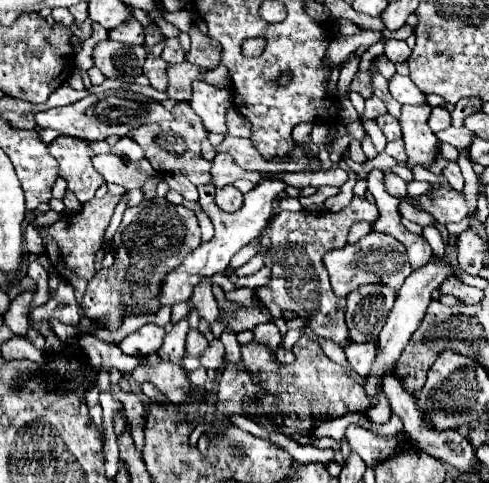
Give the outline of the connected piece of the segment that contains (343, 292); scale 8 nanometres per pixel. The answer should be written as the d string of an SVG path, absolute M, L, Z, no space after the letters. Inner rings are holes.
M371 232L365 238L361 238L357 244L347 244L341 250L327 252L323 260L331 278L333 292L337 296L347 296L351 290L367 282L383 282L393 290L399 290L403 280L413 272L407 260L405 246L399 244L399 240L395 240L393 236L383 236L381 232Z

